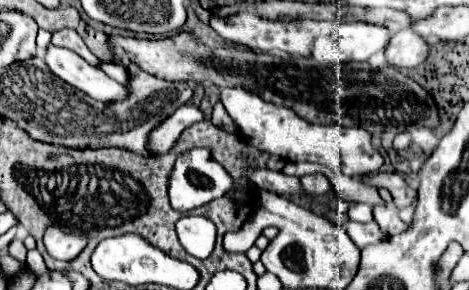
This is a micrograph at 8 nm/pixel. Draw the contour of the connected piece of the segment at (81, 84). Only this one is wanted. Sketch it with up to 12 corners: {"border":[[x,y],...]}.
{"border":[[49,44],[45,62],[63,82],[111,104],[125,88],[67,48]]}

